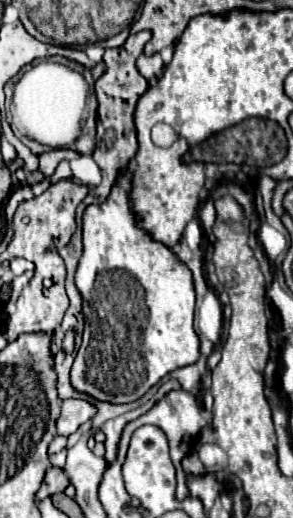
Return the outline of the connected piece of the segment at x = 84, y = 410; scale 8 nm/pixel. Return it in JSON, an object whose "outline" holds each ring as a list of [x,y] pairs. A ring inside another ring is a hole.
{"outline":[[[66,399],[62,403],[62,413],[56,421],[58,435],[70,435],[74,433],[82,423],[90,421],[96,415],[96,405],[92,405],[86,399]]]}

